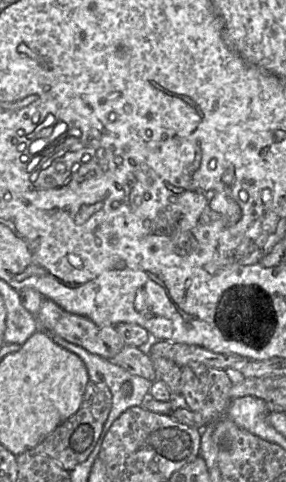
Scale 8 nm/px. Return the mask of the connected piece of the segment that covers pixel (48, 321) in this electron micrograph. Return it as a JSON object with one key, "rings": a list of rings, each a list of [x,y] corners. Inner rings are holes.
{"rings":[[[43,299],[35,317],[46,331],[107,360],[125,346],[114,326],[98,325],[85,316],[64,310],[49,299]]]}

